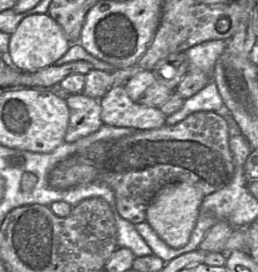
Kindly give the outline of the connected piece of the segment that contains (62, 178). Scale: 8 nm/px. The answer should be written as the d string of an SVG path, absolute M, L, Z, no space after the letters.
M197 111L190 114L185 119L183 119L182 121L174 125L165 124L159 128L140 130L134 134L126 135L117 139L98 141L94 143L85 151L78 153L77 156L71 157L67 160L63 160L62 162L54 166L52 169L52 172L50 173L50 185L56 189L64 190L64 189L72 189L79 186L84 186L90 183L106 184L114 192L116 208L119 215L122 218L131 222L132 224L136 225L146 221L146 211L150 202L157 194L157 192L161 188L167 185L179 183L179 182L186 182L195 186L196 188L199 188L204 194L204 196L212 194L220 190L221 188L225 187L226 185L228 185L233 178L234 170L235 170L234 158L229 147L229 138L230 138L229 126L227 124L227 121L222 115L220 115L216 111Z

